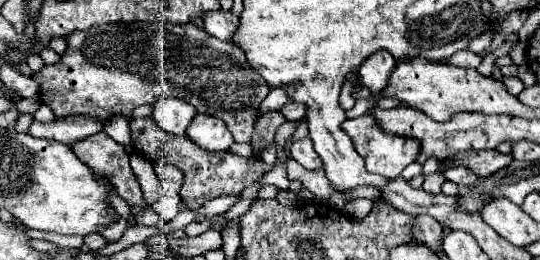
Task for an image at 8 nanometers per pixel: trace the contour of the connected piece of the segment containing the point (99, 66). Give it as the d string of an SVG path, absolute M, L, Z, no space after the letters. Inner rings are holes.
M130 22L130 24L102 24L98 28L74 30L66 36L68 48L56 64L44 66L32 78L40 84L40 100L50 106L56 118L72 114L88 114L96 120L108 120L114 116L132 116L136 106L154 104L158 96L186 98L198 112L212 114L226 122L236 142L252 142L254 126L260 118L258 108L268 96L270 88L258 72L254 72L246 60L246 54L234 42L222 42L210 36L206 30L188 24L170 22Z

